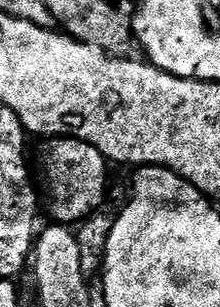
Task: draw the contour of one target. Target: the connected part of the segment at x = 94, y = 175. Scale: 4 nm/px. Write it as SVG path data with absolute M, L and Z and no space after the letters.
M74 137L57 139L52 142L53 145L45 153L45 193L43 189L43 205L49 208L49 213L54 222L62 225L72 226L74 223L80 223L87 217L93 216L102 208L105 201L105 168L107 162L105 156L86 141L80 141Z

